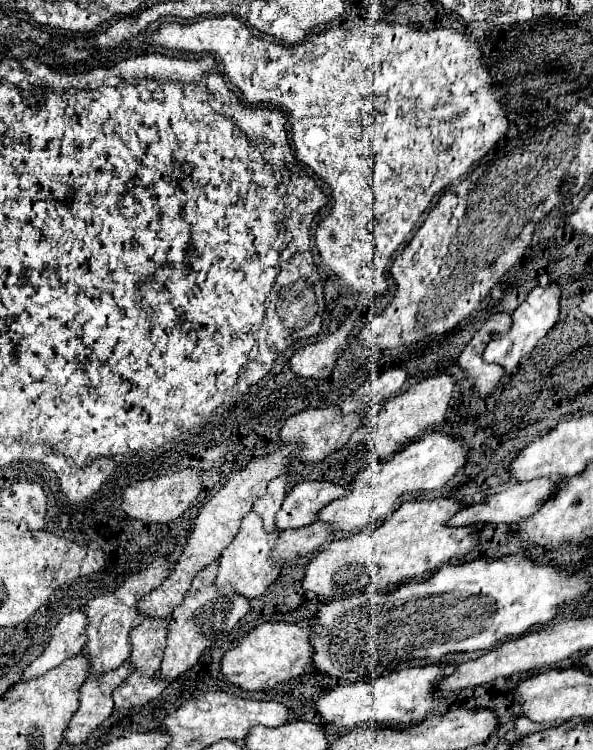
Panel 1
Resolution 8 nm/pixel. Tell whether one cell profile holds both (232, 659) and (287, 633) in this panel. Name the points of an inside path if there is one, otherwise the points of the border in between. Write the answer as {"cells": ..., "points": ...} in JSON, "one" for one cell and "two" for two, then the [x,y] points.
{"cells":"one","points":[[264,659]]}

